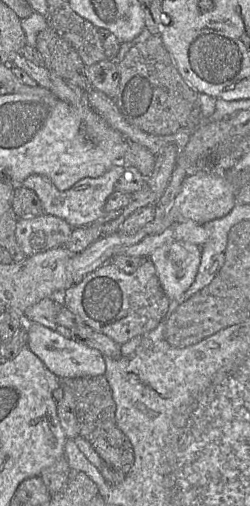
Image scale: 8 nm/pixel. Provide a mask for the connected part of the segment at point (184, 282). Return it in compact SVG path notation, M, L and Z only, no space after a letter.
M172 241L153 251L149 259L156 267L164 293L169 300L174 300L193 284L201 262L201 247Z

